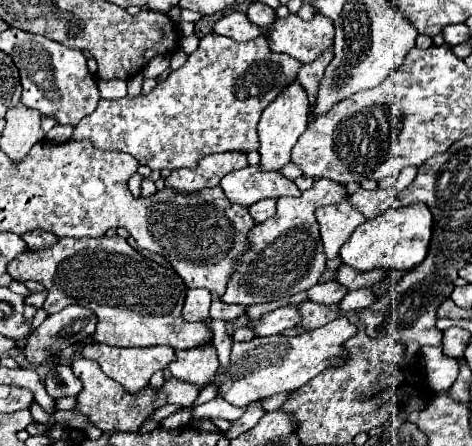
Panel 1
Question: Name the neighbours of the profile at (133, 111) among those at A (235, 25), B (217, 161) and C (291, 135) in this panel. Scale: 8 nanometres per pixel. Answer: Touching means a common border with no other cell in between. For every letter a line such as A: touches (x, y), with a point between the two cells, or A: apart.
A: touches (237, 40)
B: touches (206, 156)
C: touches (263, 111)

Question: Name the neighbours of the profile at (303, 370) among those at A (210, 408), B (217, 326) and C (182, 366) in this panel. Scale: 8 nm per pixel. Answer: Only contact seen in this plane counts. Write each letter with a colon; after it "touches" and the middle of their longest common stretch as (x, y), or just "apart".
A: touches (230, 402)
B: touches (229, 359)
C: touches (214, 375)

